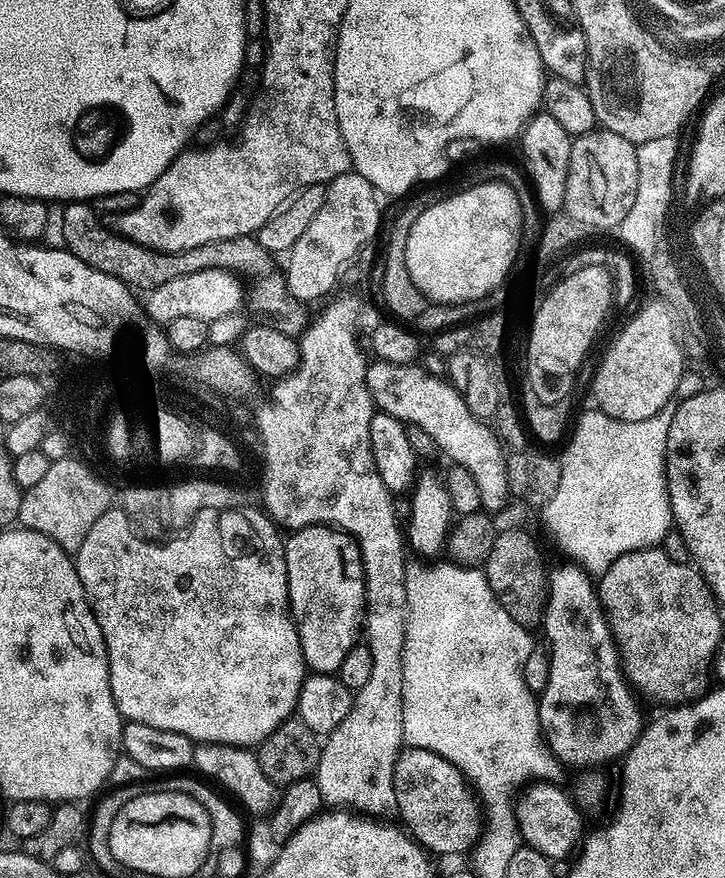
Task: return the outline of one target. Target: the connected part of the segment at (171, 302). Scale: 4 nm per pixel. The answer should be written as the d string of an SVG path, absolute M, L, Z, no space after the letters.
M207 268L173 278L147 293L148 318L153 325L166 326L177 318L202 318L214 322L218 318L235 316L244 304L244 288L240 280L237 273L227 272L224 268Z

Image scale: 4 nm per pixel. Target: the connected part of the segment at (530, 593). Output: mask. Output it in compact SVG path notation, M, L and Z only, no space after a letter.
M508 528L497 531L494 538L494 550L490 558L482 565L484 577L488 579L490 590L498 602L522 627L532 630L544 619L544 605L548 602L548 572L540 558L540 552L531 536L520 528Z

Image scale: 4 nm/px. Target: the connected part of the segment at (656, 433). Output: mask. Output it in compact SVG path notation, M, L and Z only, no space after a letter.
M675 407L663 408L654 418L642 422L622 422L610 418L604 412L584 412L580 421L571 429L572 441L559 457L560 477L554 498L543 509L542 515L548 522L561 548L590 574L602 574L622 554L637 552L643 548L654 548L664 543L664 536L673 531L672 507L668 497L668 483L664 473L666 438L670 434L670 422L676 413Z

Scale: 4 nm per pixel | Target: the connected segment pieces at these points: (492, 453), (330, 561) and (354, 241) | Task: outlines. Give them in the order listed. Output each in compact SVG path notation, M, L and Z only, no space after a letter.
M373 359L366 370L366 386L372 395L373 405L379 411L385 412L387 416L398 418L405 426L411 426L413 429L421 428L446 455L452 464L461 464L474 474L478 481L478 490L482 493L482 509L489 514L496 514L499 508L504 508L510 501L508 491L508 479L506 478L506 459L505 449L501 441L496 440L494 433L488 429L489 425L483 420L479 420L470 410L466 410L466 402L457 394L451 385L437 375L429 374L423 367L419 368L419 363L411 362L408 364L395 364L379 359Z
M316 525L299 528L284 540L288 606L302 646L304 663L312 672L339 673L342 658L362 636L364 563L360 548L339 528Z
M355 170L338 174L338 178L334 178L326 186L326 198L314 222L310 222L306 234L302 234L302 238L298 238L298 242L294 242L292 249L286 253L288 269L283 269L282 275L284 286L293 300L323 301L340 280L340 265L349 260L349 257L357 253L362 246L377 239L376 231L380 228L380 204L376 199L376 189Z

